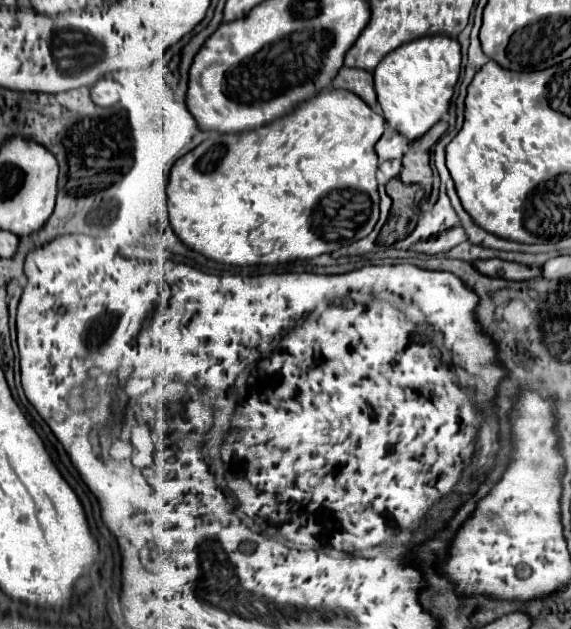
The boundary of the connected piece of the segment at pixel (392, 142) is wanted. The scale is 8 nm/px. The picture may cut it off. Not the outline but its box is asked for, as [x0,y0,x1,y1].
[376,129,406,161]

